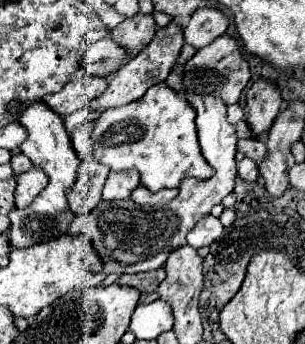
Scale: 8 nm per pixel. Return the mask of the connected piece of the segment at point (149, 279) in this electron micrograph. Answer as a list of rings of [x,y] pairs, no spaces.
[[[159,267],[157,271],[145,271],[145,273],[137,273],[137,275],[123,275],[119,279],[119,283],[135,287],[141,293],[153,293],[153,291],[157,291],[157,287],[163,279],[165,279],[165,267]]]

